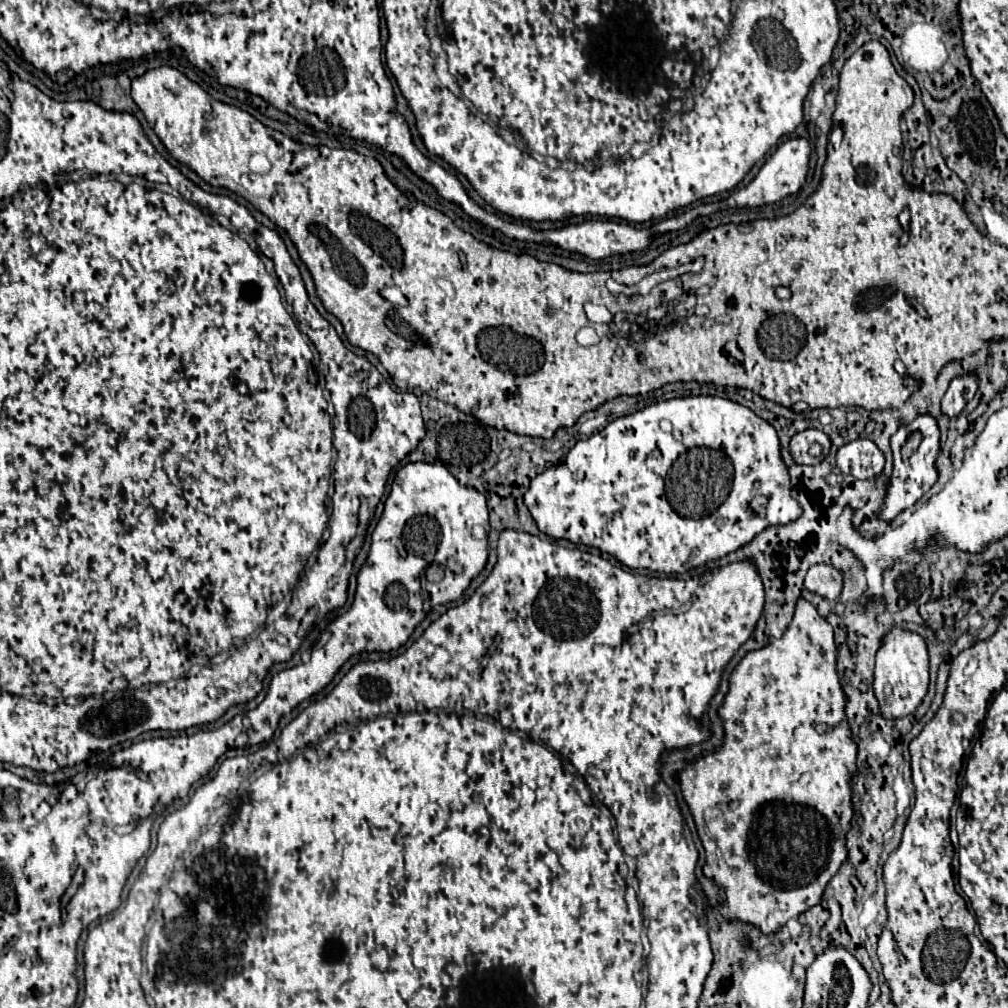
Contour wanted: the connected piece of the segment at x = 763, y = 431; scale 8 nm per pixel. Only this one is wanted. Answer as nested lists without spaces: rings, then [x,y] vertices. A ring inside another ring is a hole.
[[[699,395],[699,397],[679,397],[679,399],[653,403],[645,409],[639,409],[631,415],[625,415],[625,417],[619,417],[619,419],[611,421],[603,431],[591,435],[589,439],[577,441],[577,445],[567,453],[563,463],[549,467],[547,471],[539,473],[531,481],[531,487],[525,493],[525,505],[531,511],[539,531],[543,531],[545,535],[549,535],[553,539],[569,539],[573,543],[583,543],[587,547],[597,547],[597,549],[609,553],[611,557],[619,559],[623,565],[627,565],[631,569],[651,569],[651,571],[665,571],[665,573],[685,573],[687,569],[693,569],[693,567],[705,565],[709,561],[715,561],[715,559],[743,547],[745,543],[749,543],[765,527],[795,521],[803,513],[799,503],[791,497],[789,471],[787,471],[787,465],[783,463],[783,457],[781,457],[781,443],[779,443],[775,427],[769,425],[765,419],[757,417],[751,409],[747,409],[747,407],[735,403],[735,401],[721,399],[721,397],[703,397],[703,395]],[[757,495],[769,495],[765,517],[761,517],[751,507],[751,501]]]

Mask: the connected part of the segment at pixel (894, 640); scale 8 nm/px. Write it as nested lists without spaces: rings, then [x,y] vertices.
[[[893,627],[883,637],[883,647],[877,651],[875,659],[875,695],[881,703],[881,713],[887,719],[905,717],[915,711],[927,693],[929,685],[929,651],[925,639],[915,631],[903,631]]]

